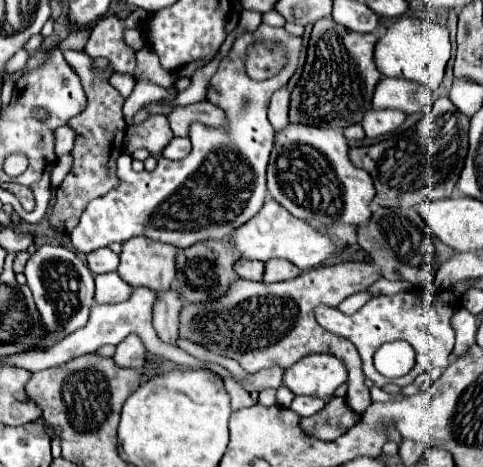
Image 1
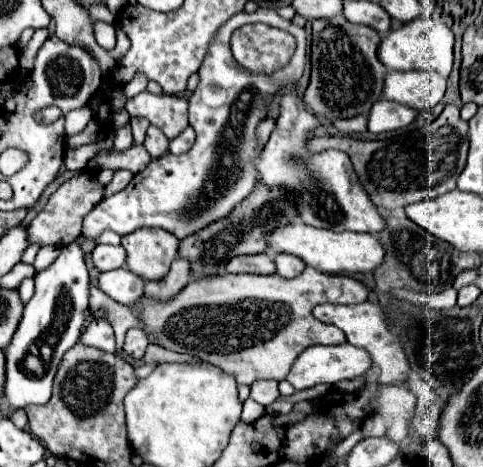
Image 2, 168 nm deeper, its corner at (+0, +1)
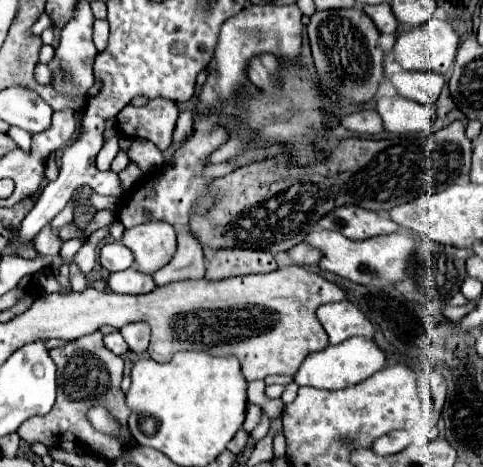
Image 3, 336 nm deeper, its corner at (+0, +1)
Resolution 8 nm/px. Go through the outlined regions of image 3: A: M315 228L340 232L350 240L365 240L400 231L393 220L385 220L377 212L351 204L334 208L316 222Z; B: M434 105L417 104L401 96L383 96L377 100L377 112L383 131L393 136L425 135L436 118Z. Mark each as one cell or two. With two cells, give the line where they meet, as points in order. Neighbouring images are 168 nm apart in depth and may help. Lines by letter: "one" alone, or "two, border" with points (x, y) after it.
A: one
B: one

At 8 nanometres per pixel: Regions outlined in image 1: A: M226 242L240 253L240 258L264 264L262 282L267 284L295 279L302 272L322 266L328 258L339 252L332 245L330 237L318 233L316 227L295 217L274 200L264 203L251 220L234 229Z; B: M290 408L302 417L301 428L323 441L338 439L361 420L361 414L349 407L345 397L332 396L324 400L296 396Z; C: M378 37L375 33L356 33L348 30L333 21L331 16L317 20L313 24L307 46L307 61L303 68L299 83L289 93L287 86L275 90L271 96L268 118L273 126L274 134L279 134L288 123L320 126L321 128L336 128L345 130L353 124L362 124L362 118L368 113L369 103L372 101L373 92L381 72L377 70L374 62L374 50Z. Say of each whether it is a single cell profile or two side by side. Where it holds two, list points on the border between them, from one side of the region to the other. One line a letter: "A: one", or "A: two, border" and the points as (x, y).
A: two, border (264, 264), (269, 259), (281, 257), (290, 260), (302, 271)
B: two, border (326, 400), (320, 409), (302, 418)
C: two, border (290, 93), (287, 107), (287, 118), (290, 121)

